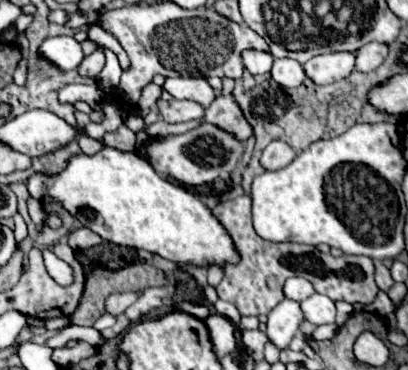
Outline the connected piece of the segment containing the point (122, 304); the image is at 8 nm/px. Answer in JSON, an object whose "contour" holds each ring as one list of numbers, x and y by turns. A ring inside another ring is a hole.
{"contour":[[126,292,126,294,112,294,112,296,108,296,108,300,106,300,106,310,110,312,110,314,114,314,114,310,126,310,130,304,132,304,132,300,136,300,140,294,134,294,134,292]]}

